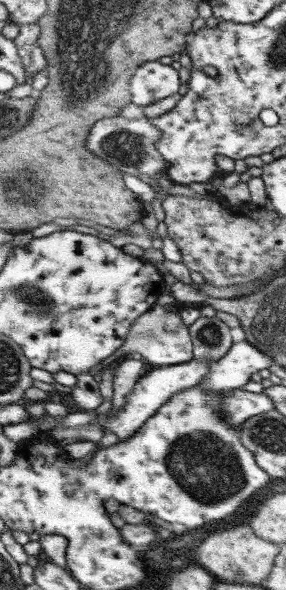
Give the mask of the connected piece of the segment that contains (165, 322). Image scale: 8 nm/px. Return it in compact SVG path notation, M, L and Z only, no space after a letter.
M156 305L141 319L133 322L133 329L129 331L129 337L124 346L116 351L116 355L129 355L139 353L149 366L166 367L191 363L193 361L193 341L189 327L183 323L181 315L177 311L169 311L161 305Z

